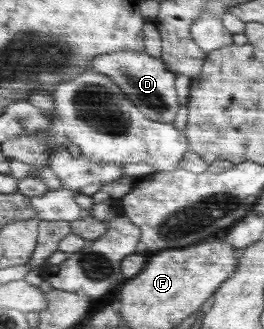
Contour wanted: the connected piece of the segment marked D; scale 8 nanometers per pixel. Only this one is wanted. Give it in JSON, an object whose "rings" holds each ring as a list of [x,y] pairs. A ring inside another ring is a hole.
{"rings":[[[121,49],[95,55],[91,63],[89,69],[106,74],[117,86],[120,86],[126,97],[134,102],[146,117],[152,121],[173,123],[180,104],[175,86],[177,74],[167,68],[163,59],[154,58],[146,54],[144,50]]]}

